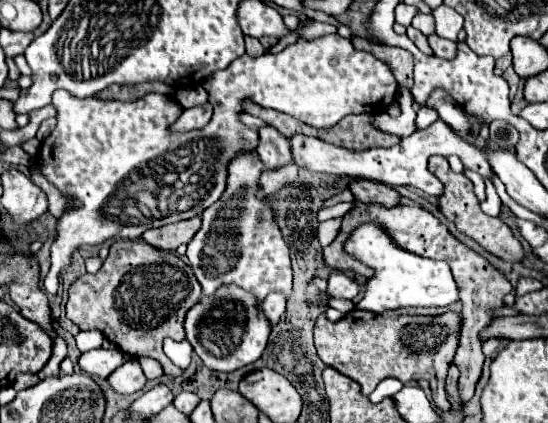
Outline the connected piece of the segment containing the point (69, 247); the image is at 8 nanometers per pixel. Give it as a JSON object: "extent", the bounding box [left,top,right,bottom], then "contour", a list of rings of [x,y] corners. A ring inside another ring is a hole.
{"extent":[37,34,397,294],"contour":[[[339,34],[319,36],[315,40],[301,38],[279,54],[263,54],[259,58],[243,54],[225,70],[217,70],[215,74],[207,76],[203,88],[207,90],[209,102],[215,108],[213,118],[203,130],[193,130],[187,134],[171,132],[171,124],[181,116],[181,108],[171,96],[151,92],[133,102],[119,102],[101,100],[97,96],[75,98],[73,94],[67,94],[67,90],[57,90],[53,94],[53,104],[59,118],[53,132],[41,142],[37,162],[43,162],[41,172],[51,184],[55,184],[61,192],[75,196],[75,200],[79,200],[83,206],[69,208],[57,222],[57,240],[51,246],[51,270],[45,278],[45,288],[49,294],[57,294],[59,274],[71,262],[71,252],[75,248],[83,244],[103,244],[107,238],[135,240],[141,238],[145,230],[189,220],[215,204],[215,200],[219,200],[227,188],[227,166],[231,158],[241,152],[251,152],[259,144],[258,133],[254,133],[239,119],[239,113],[244,111],[243,100],[285,112],[315,128],[329,128],[349,114],[385,112],[397,96],[397,80],[393,78],[389,66],[369,52],[355,50],[351,40],[345,40]],[[167,174],[175,174],[177,180],[165,180]]]}

